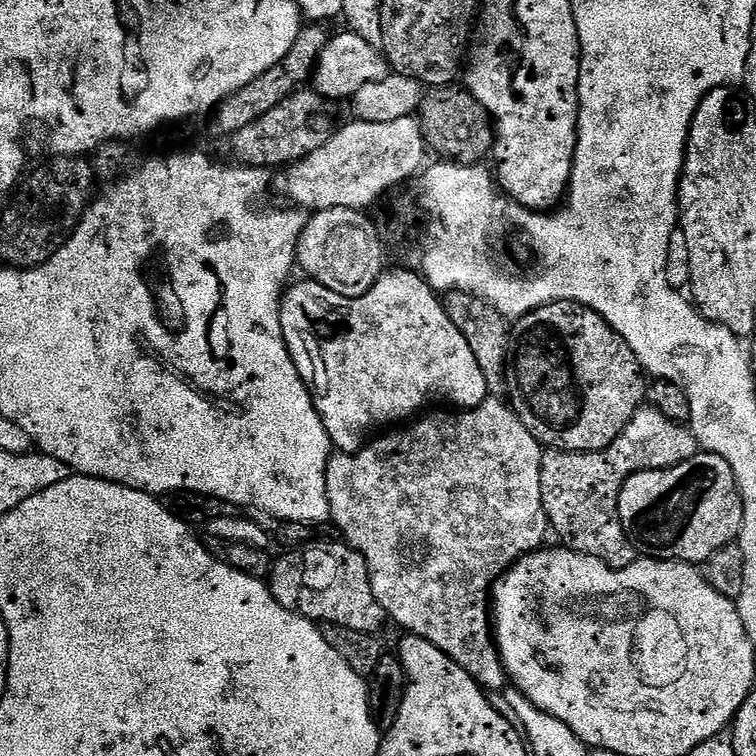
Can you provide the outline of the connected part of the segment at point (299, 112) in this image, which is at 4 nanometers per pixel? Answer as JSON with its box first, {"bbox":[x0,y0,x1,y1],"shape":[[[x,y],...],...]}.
{"bbox":[228,88,336,170],"shape":[[[310,88],[297,90],[286,101],[282,101],[279,106],[270,110],[270,112],[266,112],[262,118],[254,120],[252,124],[248,124],[248,126],[229,137],[228,144],[230,144],[233,154],[231,157],[239,164],[269,170],[275,170],[276,167],[282,165],[282,167],[285,167],[300,161],[304,157],[308,157],[319,147],[324,146],[335,131],[336,124],[328,117],[328,107],[330,107],[329,101],[315,90]]]}

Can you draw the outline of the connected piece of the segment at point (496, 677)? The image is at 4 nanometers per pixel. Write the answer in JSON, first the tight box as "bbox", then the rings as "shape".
{"bbox":[326,398,549,694],"shape":[[[489,398],[471,410],[444,411],[448,412],[436,412],[433,416],[421,415],[411,426],[401,427],[404,428],[401,432],[392,432],[381,440],[373,439],[365,443],[359,452],[342,452],[333,455],[329,459],[326,473],[326,490],[332,511],[330,520],[331,523],[334,522],[340,527],[340,532],[344,535],[341,537],[346,543],[358,554],[362,554],[368,567],[368,577],[370,586],[374,590],[374,598],[378,598],[385,617],[391,623],[393,620],[394,623],[401,624],[405,628],[403,630],[405,633],[421,636],[426,638],[426,642],[438,646],[438,650],[442,650],[454,663],[462,666],[462,670],[466,670],[466,674],[470,674],[470,678],[474,678],[481,688],[492,694],[495,692],[500,694],[505,691],[509,678],[507,672],[504,671],[500,649],[497,648],[494,639],[494,628],[490,623],[490,593],[496,581],[517,560],[522,559],[529,552],[537,551],[545,543],[543,542],[544,535],[549,535],[548,515],[542,502],[542,474],[534,476],[534,468],[532,468],[534,456],[536,456],[536,461],[541,462],[542,445],[534,438],[534,434],[530,434],[530,430],[526,430],[524,423],[517,418],[505,401],[503,404],[500,400]]]}

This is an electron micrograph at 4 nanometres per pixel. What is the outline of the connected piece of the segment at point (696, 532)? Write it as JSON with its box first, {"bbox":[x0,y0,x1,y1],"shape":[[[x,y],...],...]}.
{"bbox":[618,450,744,566],"shape":[[[700,450],[697,451],[694,458],[690,458],[673,468],[659,468],[653,472],[639,472],[630,478],[626,478],[618,498],[618,514],[620,515],[622,526],[625,528],[625,534],[628,535],[628,541],[635,546],[637,553],[641,557],[653,560],[679,560],[682,564],[702,566],[715,552],[722,550],[739,537],[740,527],[744,525],[744,499],[740,497],[740,487],[736,484],[736,475],[730,466],[730,462],[726,462],[726,458],[722,458],[718,454]]]}

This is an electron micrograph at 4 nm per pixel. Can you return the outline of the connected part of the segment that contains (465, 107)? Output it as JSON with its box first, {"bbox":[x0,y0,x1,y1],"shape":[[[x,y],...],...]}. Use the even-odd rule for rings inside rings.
{"bbox":[418,86,494,165],"shape":[[[449,86],[447,88],[433,88],[425,95],[420,104],[418,119],[420,128],[424,131],[424,143],[429,149],[437,152],[437,157],[453,164],[483,165],[484,159],[489,159],[489,139],[494,125],[492,117],[484,107],[472,97],[471,92],[463,87]]]}

